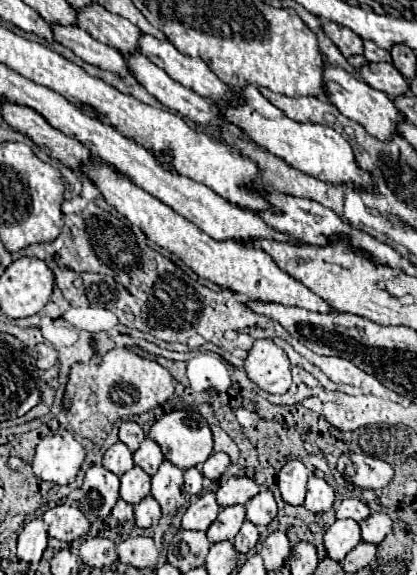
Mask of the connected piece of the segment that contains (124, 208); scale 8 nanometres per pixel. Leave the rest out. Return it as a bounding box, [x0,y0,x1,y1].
[86,165,336,313]

